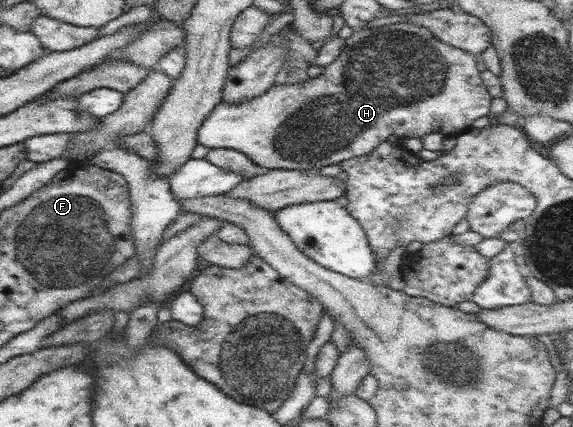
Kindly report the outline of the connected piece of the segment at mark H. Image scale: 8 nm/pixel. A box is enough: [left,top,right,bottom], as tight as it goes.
[198,22,493,169]

